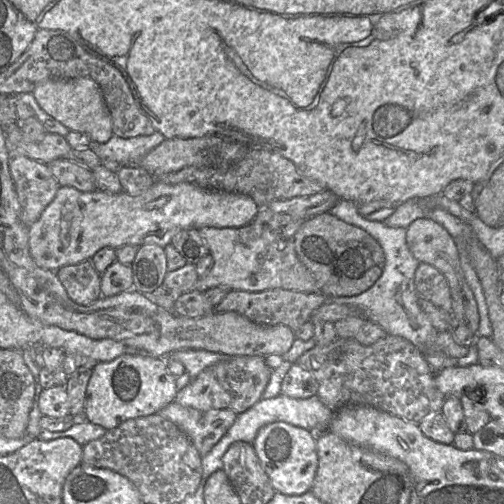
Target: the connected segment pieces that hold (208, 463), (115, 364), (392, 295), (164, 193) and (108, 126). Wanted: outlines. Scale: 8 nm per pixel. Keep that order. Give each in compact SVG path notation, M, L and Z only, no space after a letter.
M285 361L277 369L272 371L271 378L263 392L262 399L246 411L238 414L234 424L225 435L206 455L202 456L202 479L200 483L204 483L205 485L212 473L223 469L222 457L232 443L242 441L252 444L258 431L268 424L285 422L315 434L328 429L334 411L327 408L317 395L307 399L295 399L281 394L282 380L291 366L292 363Z
M123 354L109 362L98 362L92 368L86 395L86 420L106 430L137 417L158 413L176 398L176 377L170 374L163 357L149 354Z
M342 199L330 210L330 213L348 224L362 228L375 238L384 251L385 264L381 276L368 290L355 296L326 298L324 304L351 306L360 311L365 318L381 326L387 334L399 336L412 342L424 352L435 372L447 367L458 366L458 359L448 357L439 351L426 351L428 338L437 330L419 306L418 301L421 297L414 285L414 275L420 262L413 256L407 245L407 229L390 227L383 222L367 220L358 213L357 205L354 202Z
M155 179L154 184L140 195L130 195L124 191L117 194L100 190L82 192L74 187L60 186L39 219L28 227L29 252L37 266L55 271L62 266L90 260L104 247L117 249L124 245L139 247L156 244L164 248L182 230L242 227L250 224L258 211L259 206L250 196L203 189L190 183L170 185Z
M89 77L48 80L33 90L39 106L69 130L87 134L91 141L105 143L113 135L110 111L98 83Z

